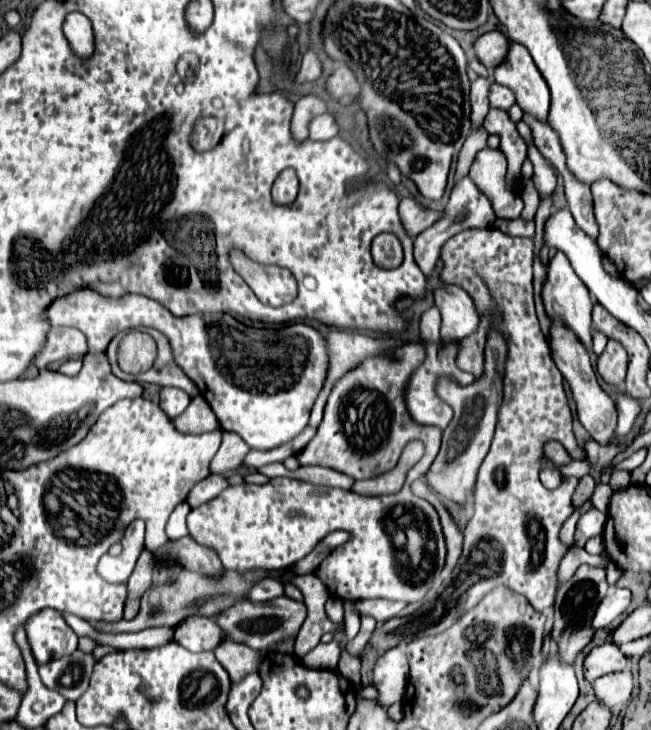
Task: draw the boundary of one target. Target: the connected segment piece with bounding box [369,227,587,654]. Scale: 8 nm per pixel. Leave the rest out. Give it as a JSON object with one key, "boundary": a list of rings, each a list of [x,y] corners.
{"boundary":[[[489,227],[482,230],[465,230],[453,236],[441,248],[441,270],[439,278],[445,284],[457,284],[467,294],[471,294],[475,308],[479,312],[479,328],[471,336],[457,342],[457,366],[465,372],[475,374],[475,378],[483,376],[485,366],[485,342],[491,330],[497,330],[507,342],[507,360],[505,360],[505,374],[503,374],[503,402],[497,414],[497,428],[495,438],[491,444],[489,454],[485,456],[477,484],[475,484],[475,512],[469,520],[463,536],[463,554],[459,564],[455,566],[451,578],[443,582],[443,588],[437,592],[433,600],[421,606],[415,614],[405,618],[391,618],[369,638],[369,646],[383,654],[385,650],[395,648],[399,642],[411,642],[421,636],[435,636],[455,624],[465,612],[469,612],[477,602],[489,594],[497,586],[507,586],[517,594],[525,596],[535,610],[545,610],[555,600],[557,590],[557,568],[561,558],[565,556],[565,546],[559,542],[559,530],[563,522],[571,516],[571,496],[579,483],[579,479],[570,477],[564,479],[556,490],[547,490],[539,480],[541,458],[543,458],[543,444],[547,440],[559,440],[563,448],[571,454],[573,460],[585,460],[585,450],[577,444],[573,434],[573,414],[569,408],[569,400],[563,388],[563,374],[555,366],[549,356],[549,346],[545,334],[541,332],[535,304],[533,304],[533,258],[535,258],[535,244],[533,238],[511,238],[497,228]]]}

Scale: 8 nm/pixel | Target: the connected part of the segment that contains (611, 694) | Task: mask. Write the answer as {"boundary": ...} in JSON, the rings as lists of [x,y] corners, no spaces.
{"boundary":[[[615,672],[615,674],[607,674],[605,678],[599,678],[593,682],[593,690],[595,690],[595,700],[607,708],[615,708],[625,704],[631,698],[631,690],[633,690],[633,678],[631,672]]]}

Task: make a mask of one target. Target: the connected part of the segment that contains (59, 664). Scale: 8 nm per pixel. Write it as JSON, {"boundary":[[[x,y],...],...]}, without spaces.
{"boundary":[[[75,650],[71,656],[39,666],[39,676],[49,690],[63,694],[67,700],[77,700],[81,696],[81,688],[89,686],[93,664],[93,654]]]}

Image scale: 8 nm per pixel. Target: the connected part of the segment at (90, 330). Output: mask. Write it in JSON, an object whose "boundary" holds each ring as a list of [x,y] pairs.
{"boundary":[[[75,290],[57,302],[49,304],[49,324],[51,326],[73,326],[81,330],[87,336],[89,352],[101,352],[107,348],[111,338],[123,330],[147,326],[163,332],[173,348],[177,364],[185,370],[185,374],[197,384],[201,396],[207,400],[211,410],[215,412],[217,420],[221,422],[223,430],[239,434],[251,448],[255,450],[271,450],[275,446],[281,446],[289,442],[295,434],[299,434],[307,422],[309,422],[309,412],[317,400],[317,394],[321,392],[325,378],[327,378],[327,366],[329,366],[329,356],[327,356],[327,340],[325,336],[303,322],[295,324],[285,324],[275,328],[253,328],[237,322],[231,314],[195,314],[195,316],[173,316],[165,306],[159,302],[139,296],[139,294],[127,294],[121,298],[107,298],[103,294],[95,294],[95,290]]]}

